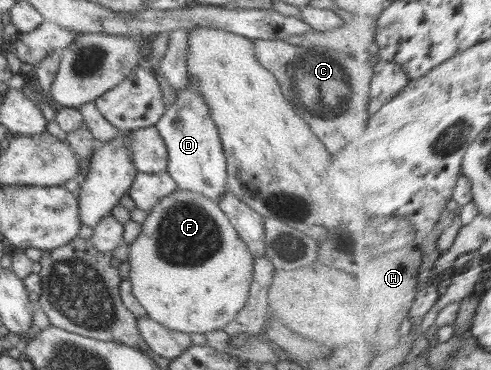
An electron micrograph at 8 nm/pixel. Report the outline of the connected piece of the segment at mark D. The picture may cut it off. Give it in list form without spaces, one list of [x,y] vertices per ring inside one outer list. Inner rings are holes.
[[[189,83],[184,91],[176,94],[176,102],[166,108],[164,115],[155,127],[165,141],[168,152],[167,172],[177,183],[179,190],[195,192],[209,198],[215,204],[221,195],[227,192],[227,171],[224,148],[219,138],[219,131],[209,114],[209,105],[201,91]]]

